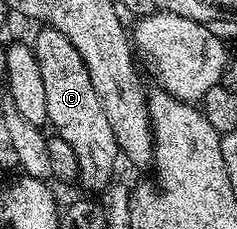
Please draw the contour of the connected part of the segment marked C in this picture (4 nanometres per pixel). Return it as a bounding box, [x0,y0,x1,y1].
[34,26,121,188]

